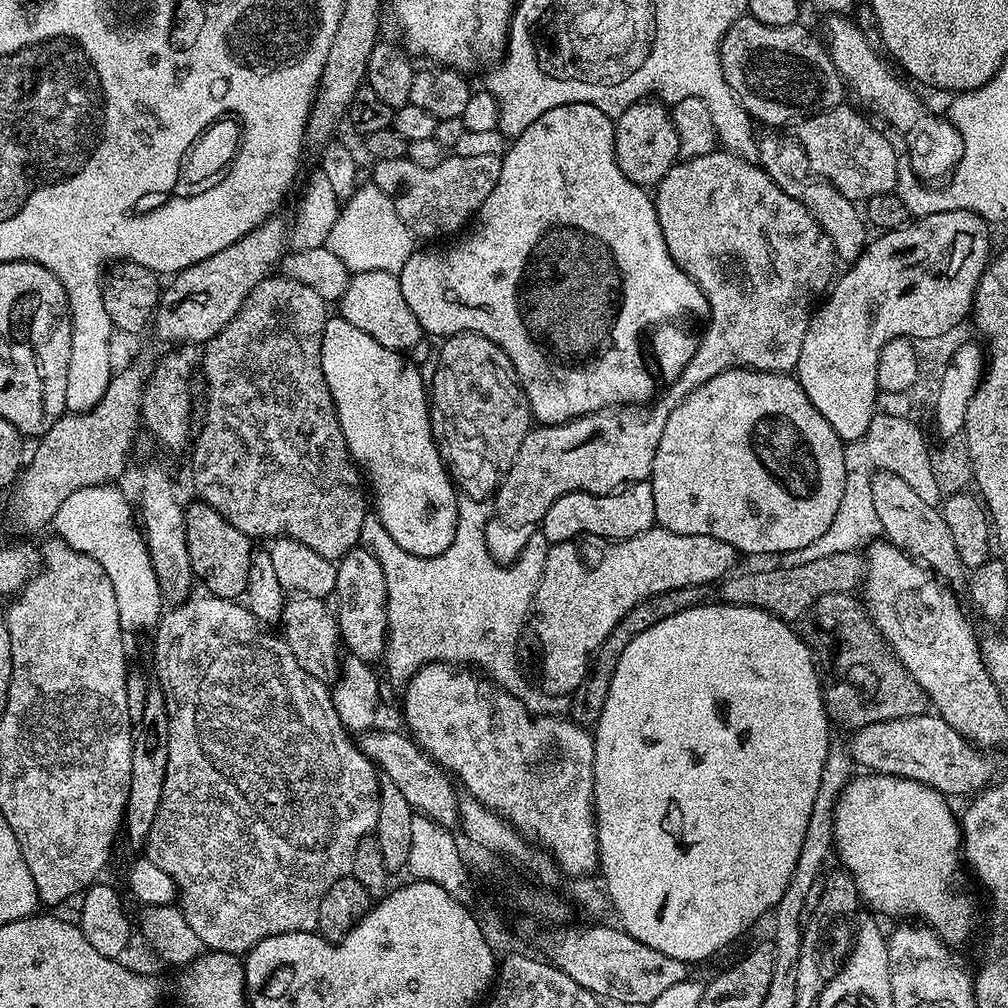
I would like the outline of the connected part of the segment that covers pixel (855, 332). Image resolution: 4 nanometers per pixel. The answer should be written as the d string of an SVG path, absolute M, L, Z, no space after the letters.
M966 210L935 212L919 217L902 228L895 228L892 232L877 235L880 237L877 240L875 237L861 256L851 261L845 267L848 268L845 272L843 269L839 273L838 279L808 322L806 338L802 338L802 354L798 354L794 375L802 390L806 390L806 398L814 402L814 410L818 410L818 414L830 422L841 440L863 440L878 411L877 393L874 391L876 367L878 354L888 340L899 336L909 337L913 341L936 338L938 334L945 334L946 330L957 326L971 313L976 287L994 252L988 229L989 222L978 213Z

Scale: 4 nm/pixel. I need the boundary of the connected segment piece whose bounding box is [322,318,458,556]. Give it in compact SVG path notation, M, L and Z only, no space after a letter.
M329 318L324 324L322 374L336 407L348 453L366 477L371 495L372 492L376 495L375 515L380 517L382 526L386 526L390 538L394 538L402 550L415 556L437 556L450 546L450 542L454 542L458 492L453 477L448 472L444 473L446 461L440 455L432 434L430 392L425 377L408 358L393 348L382 346L382 342L374 342L370 334L362 334L362 330L358 330L358 326L350 326L350 322Z

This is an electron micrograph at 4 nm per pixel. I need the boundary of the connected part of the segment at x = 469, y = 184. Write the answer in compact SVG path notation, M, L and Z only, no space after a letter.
M448 154L441 164L433 166L431 170L426 170L423 166L414 166L414 162L410 162L407 158L402 160L394 158L390 162L377 160L371 166L373 167L371 183L376 184L378 190L382 190L382 194L390 198L390 202L394 202L394 210L398 210L398 218L402 218L404 225L412 231L413 237L425 236L428 240L434 239L435 236L448 236L451 232L459 233L480 211L482 202L490 198L490 190L494 190L498 182L498 174L502 174L502 159L494 154L469 156Z

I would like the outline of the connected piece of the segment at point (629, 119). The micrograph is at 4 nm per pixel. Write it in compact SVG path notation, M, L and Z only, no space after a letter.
M645 98L630 106L615 117L616 125L616 161L630 178L630 182L641 186L655 186L672 169L680 156L678 134L674 130L672 113L661 101Z

